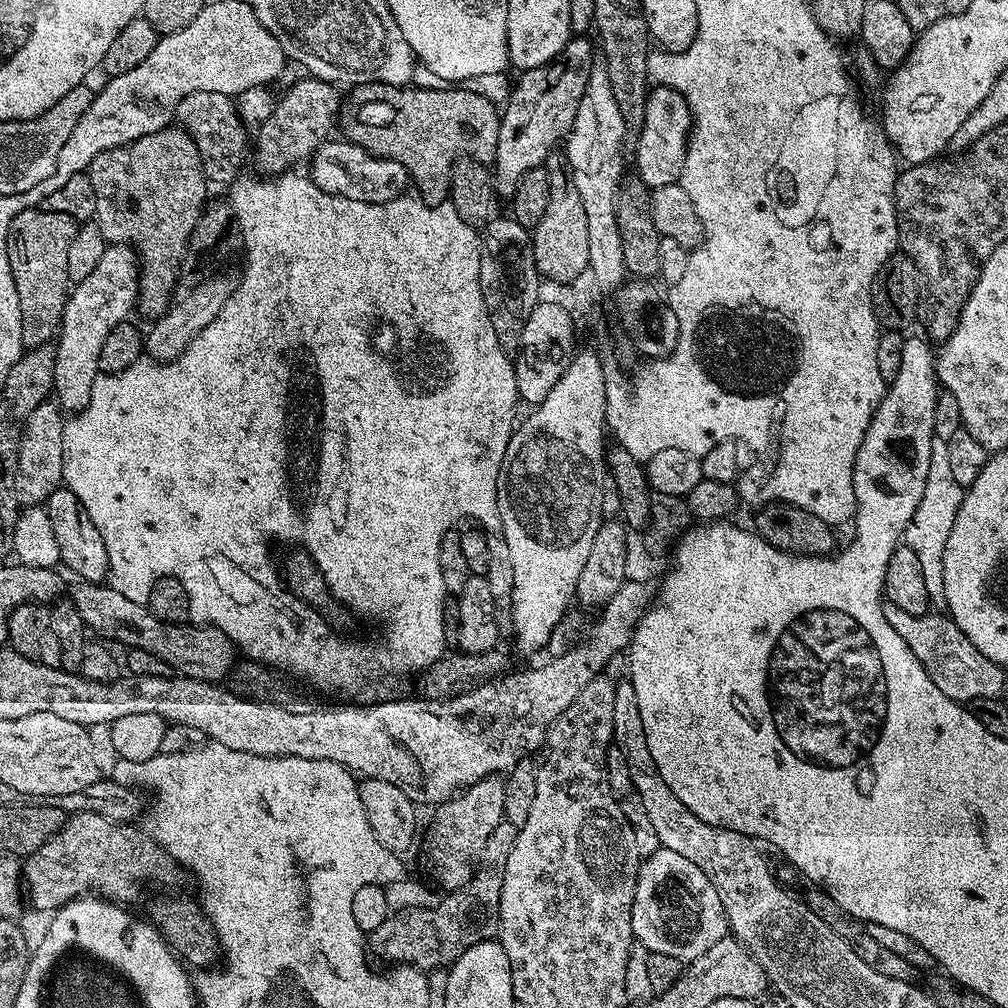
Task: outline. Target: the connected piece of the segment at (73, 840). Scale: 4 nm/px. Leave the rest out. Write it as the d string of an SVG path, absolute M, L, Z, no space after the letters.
M77 812L69 815L59 830L22 864L22 880L26 885L26 900L40 912L55 913L63 904L95 894L113 902L124 899L136 884L157 884L160 888L180 888L186 879L184 867L147 831L135 823L119 824L102 818L102 814Z

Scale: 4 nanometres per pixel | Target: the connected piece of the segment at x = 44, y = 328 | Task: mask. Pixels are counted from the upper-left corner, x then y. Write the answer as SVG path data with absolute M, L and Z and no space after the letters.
M43 206L24 208L12 219L12 225L8 227L8 261L18 290L18 302L22 306L22 342L25 349L52 344L60 331L64 307L70 295L66 258L70 254L70 242L74 242L77 227L78 222L70 218L70 214L51 212Z

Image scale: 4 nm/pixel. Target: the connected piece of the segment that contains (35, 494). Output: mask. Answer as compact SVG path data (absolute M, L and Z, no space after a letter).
M45 402L30 414L26 420L22 442L18 450L18 474L14 478L16 496L21 505L40 506L47 501L56 488L64 484L64 451L62 438L64 437L65 413L59 404Z

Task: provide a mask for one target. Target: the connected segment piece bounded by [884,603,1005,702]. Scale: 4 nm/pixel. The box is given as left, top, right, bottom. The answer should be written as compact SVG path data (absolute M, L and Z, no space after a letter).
M889 603L884 604L884 613L886 622L890 622L890 626L894 626L898 634L902 634L902 642L906 642L910 650L914 650L914 658L922 662L934 686L938 686L938 690L942 690L946 698L967 702L974 698L997 698L1001 695L1005 669L990 662L986 654L979 652L974 642L970 642L970 638L966 638L966 634L962 634L962 630L958 630L956 623L947 615L915 616L906 614L906 610Z

